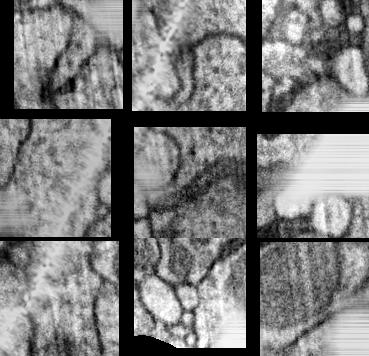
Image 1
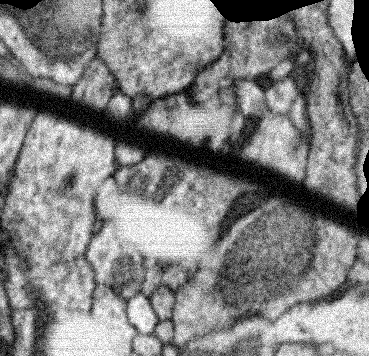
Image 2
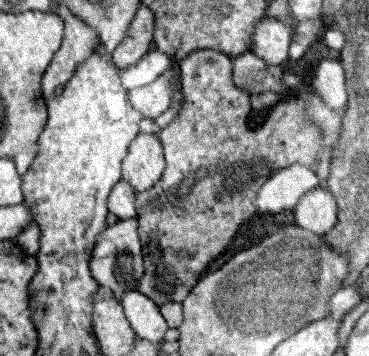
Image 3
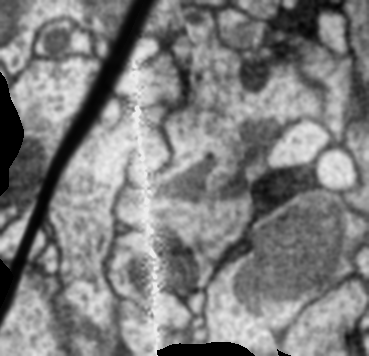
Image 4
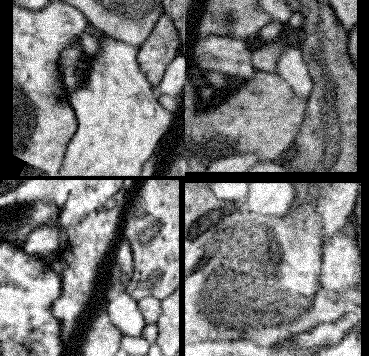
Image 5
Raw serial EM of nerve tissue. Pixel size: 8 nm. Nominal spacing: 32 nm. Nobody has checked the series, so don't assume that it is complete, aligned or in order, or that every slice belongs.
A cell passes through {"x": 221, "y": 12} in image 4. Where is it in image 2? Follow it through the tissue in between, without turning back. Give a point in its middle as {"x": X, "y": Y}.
{"x": 251, "y": 100}

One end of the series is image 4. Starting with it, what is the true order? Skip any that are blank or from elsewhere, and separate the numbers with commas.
4, 3, 1, 5, 2

